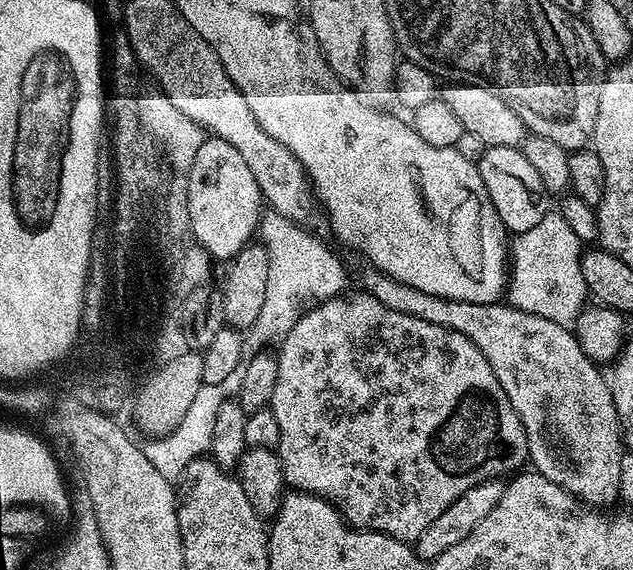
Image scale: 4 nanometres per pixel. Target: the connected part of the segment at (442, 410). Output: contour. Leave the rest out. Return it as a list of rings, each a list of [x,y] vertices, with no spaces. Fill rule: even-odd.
[[[346,291],[306,308],[297,318],[295,327],[291,327],[289,334],[280,341],[278,349],[281,350],[275,353],[278,373],[274,393],[268,403],[268,408],[272,409],[279,423],[279,443],[275,452],[281,458],[281,472],[285,475],[286,486],[330,501],[355,529],[385,533],[396,541],[413,543],[428,524],[438,515],[443,515],[443,511],[447,511],[447,507],[451,507],[451,503],[463,495],[463,491],[471,491],[471,487],[479,483],[500,478],[505,475],[501,473],[508,469],[520,470],[524,466],[521,464],[529,461],[527,435],[515,407],[511,407],[511,399],[507,399],[507,391],[503,391],[499,379],[495,379],[491,363],[487,363],[483,351],[479,351],[479,347],[475,347],[465,333],[427,323],[427,319],[419,319],[403,311],[393,311],[369,293],[356,292]]]

